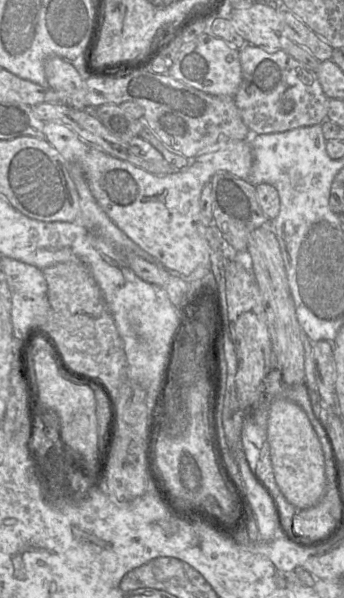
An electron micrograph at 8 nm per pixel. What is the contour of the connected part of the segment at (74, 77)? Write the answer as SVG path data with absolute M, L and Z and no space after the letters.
M59 56L49 57L45 62L45 75L50 88L65 93L67 97L67 105L74 109L91 109L94 107L86 107L86 84L71 61L63 59Z

